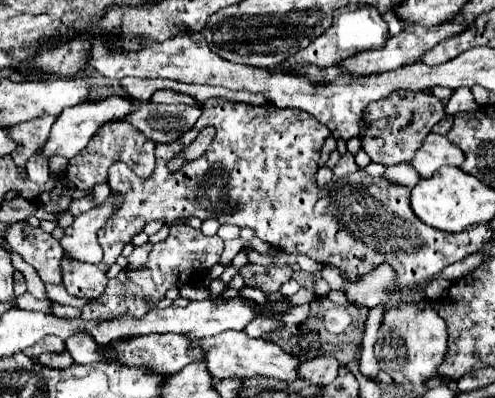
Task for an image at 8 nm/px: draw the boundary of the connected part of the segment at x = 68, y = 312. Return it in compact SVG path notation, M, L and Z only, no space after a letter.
M49 300L49 304L51 304L51 312L55 316L61 316L61 318L77 318L81 314L81 310L73 308L73 306L63 306L63 304L53 302L53 300Z

